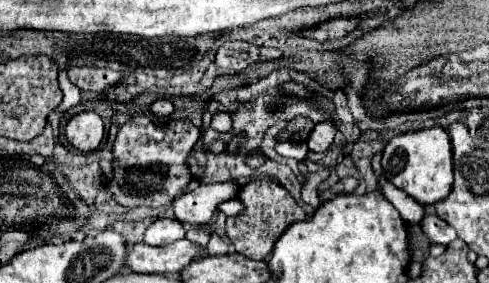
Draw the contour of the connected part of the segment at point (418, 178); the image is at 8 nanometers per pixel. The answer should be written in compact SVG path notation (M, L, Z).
M432 126L424 130L412 130L394 136L382 152L384 176L408 196L416 198L424 206L432 206L444 200L452 188L452 142L444 128Z

